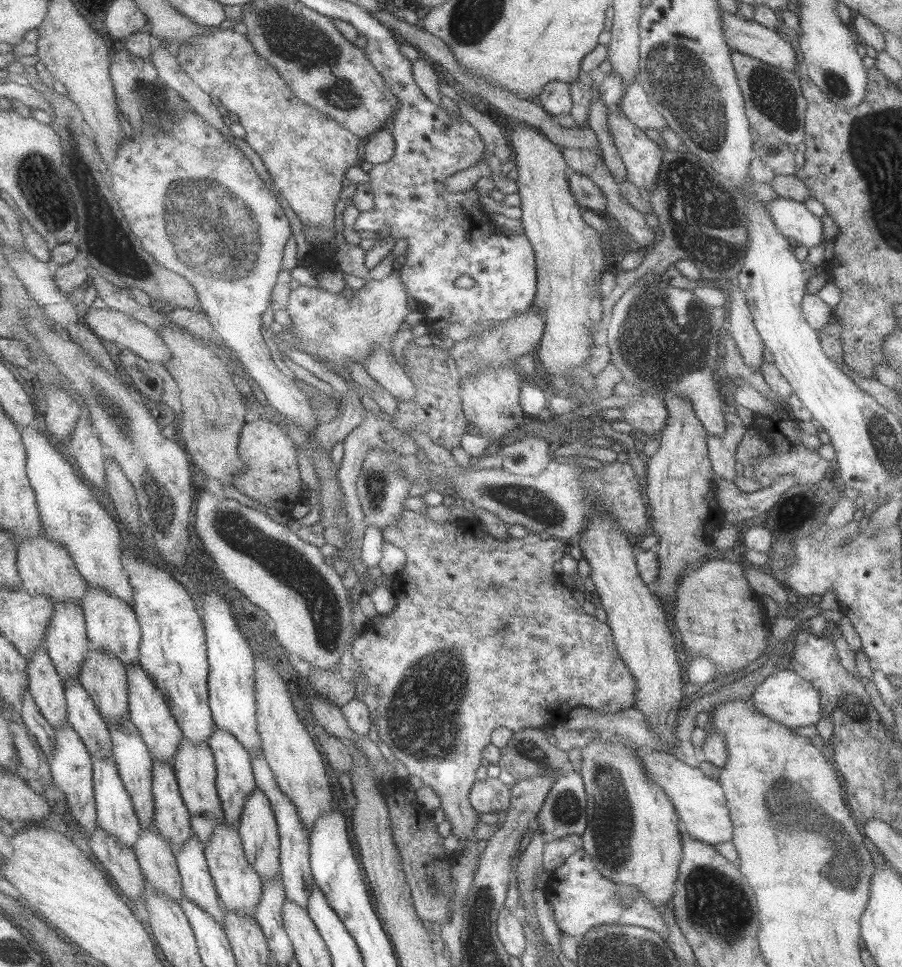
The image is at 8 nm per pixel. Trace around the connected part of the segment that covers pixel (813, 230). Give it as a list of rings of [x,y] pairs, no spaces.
[[[777,196],[765,202],[764,206],[774,227],[787,240],[793,238],[797,245],[807,248],[821,243],[822,222],[819,217],[807,211],[802,202]]]

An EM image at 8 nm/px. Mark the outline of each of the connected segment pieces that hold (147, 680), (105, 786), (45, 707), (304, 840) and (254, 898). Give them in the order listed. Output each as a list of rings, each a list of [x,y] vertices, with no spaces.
[[[138,662],[134,666],[127,666],[130,678],[130,716],[132,721],[139,727],[143,740],[147,743],[154,761],[162,760],[167,764],[174,765],[174,760],[181,749],[181,741],[184,738],[183,729],[178,720],[171,712],[168,699],[159,690],[158,684],[152,676]]]
[[[93,756],[93,764],[96,804],[98,805],[98,826],[107,834],[118,838],[118,841],[127,848],[135,849],[140,836],[142,836],[143,826],[137,816],[133,799],[119,774],[117,763],[113,757]]]
[[[47,646],[40,648],[29,660],[30,692],[43,716],[55,727],[68,724],[66,684],[58,673]]]
[[[260,752],[256,758],[252,759],[254,764],[254,775],[258,788],[261,789],[269,798],[272,804],[273,812],[277,817],[281,833],[281,852],[280,859],[282,862],[282,879],[285,885],[285,892],[288,900],[301,906],[301,908],[310,907],[311,893],[314,891],[314,876],[311,864],[311,835],[304,829],[298,808],[289,800],[285,793],[279,788],[275,780],[274,772],[271,770],[266,755]]]
[[[224,822],[215,831],[210,846],[206,847],[206,857],[224,908],[255,917],[259,903],[262,902],[264,882],[255,867],[247,860],[238,828]]]

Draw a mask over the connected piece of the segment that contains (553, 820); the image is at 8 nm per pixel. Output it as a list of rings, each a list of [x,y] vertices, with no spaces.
[[[570,770],[553,785],[537,821],[550,840],[583,836],[587,830],[587,793],[582,773]]]

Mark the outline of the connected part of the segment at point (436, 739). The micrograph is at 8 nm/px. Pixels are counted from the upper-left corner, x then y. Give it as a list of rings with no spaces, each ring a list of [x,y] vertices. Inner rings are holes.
[[[405,510],[402,514],[401,520],[397,524],[393,524],[393,528],[382,530],[385,541],[397,545],[408,558],[406,567],[397,574],[395,582],[397,586],[394,591],[398,595],[397,608],[391,614],[380,615],[380,620],[367,621],[361,634],[354,639],[351,650],[354,660],[360,666],[360,671],[352,671],[351,677],[356,688],[356,699],[369,707],[371,718],[382,742],[391,749],[394,756],[407,768],[410,774],[418,776],[426,786],[434,789],[441,800],[440,807],[446,812],[451,833],[459,840],[466,840],[466,847],[457,855],[451,871],[454,882],[454,901],[450,914],[457,914],[465,906],[465,896],[474,886],[475,877],[482,862],[479,839],[474,837],[478,832],[478,824],[480,824],[480,812],[473,808],[470,794],[474,784],[478,781],[478,770],[483,764],[485,749],[492,744],[493,731],[500,726],[510,728],[515,732],[524,728],[553,726],[564,722],[569,712],[578,706],[589,707],[599,713],[626,710],[635,704],[636,680],[630,669],[626,667],[616,647],[610,626],[607,626],[607,623],[601,624],[596,618],[587,616],[587,612],[583,610],[581,604],[573,598],[573,590],[564,583],[563,574],[557,573],[557,564],[567,554],[567,546],[561,542],[561,539],[529,532],[524,538],[511,537],[507,541],[499,541],[489,535],[482,524],[472,515],[465,516],[462,521],[437,523],[429,517],[428,513],[421,514],[413,512],[413,510]]]

